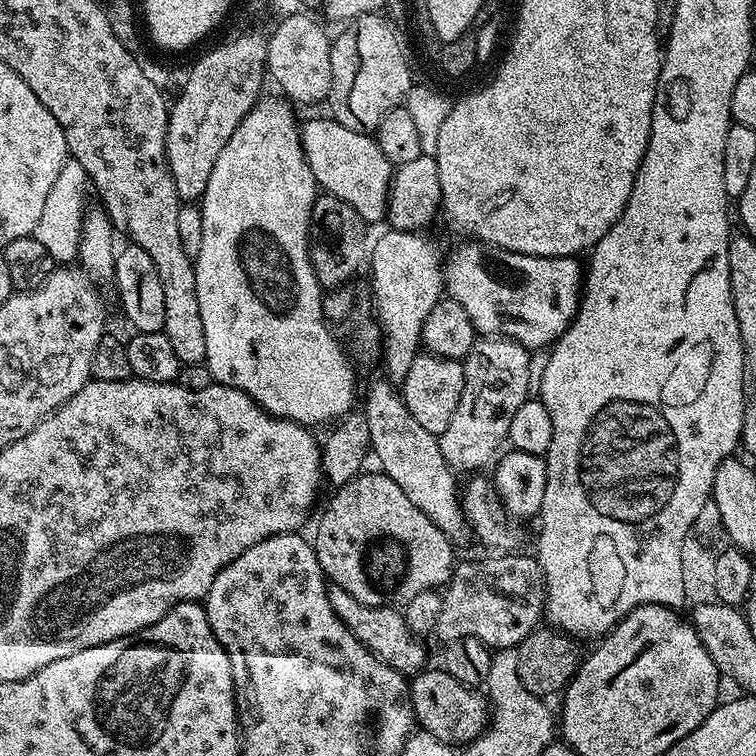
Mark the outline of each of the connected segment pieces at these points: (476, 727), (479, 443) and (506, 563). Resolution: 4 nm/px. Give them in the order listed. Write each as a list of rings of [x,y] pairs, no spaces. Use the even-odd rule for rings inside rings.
[[[429,667],[427,670],[417,672],[410,680],[410,695],[412,698],[412,715],[415,723],[421,729],[430,734],[434,734],[434,738],[438,738],[442,742],[453,746],[467,746],[473,740],[479,738],[489,727],[490,721],[490,705],[489,701],[477,689],[467,688],[462,682],[458,682],[458,678],[450,678],[450,674],[441,670],[439,667]]]
[[[503,336],[476,339],[462,361],[464,385],[458,410],[454,410],[454,419],[439,437],[442,454],[451,469],[460,474],[476,474],[497,459],[498,453],[505,447],[510,422],[518,406],[530,398],[528,388],[533,387],[531,361],[529,349],[517,340],[505,340]]]
[[[488,554],[485,560],[468,560],[457,563],[452,578],[442,592],[442,611],[434,633],[440,642],[458,638],[478,638],[488,648],[515,648],[529,634],[541,627],[544,616],[544,575],[535,555],[512,556],[516,554]]]

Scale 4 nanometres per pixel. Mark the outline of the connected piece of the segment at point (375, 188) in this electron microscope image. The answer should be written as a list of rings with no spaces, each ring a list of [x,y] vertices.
[[[331,118],[312,120],[303,125],[300,141],[304,144],[306,162],[317,185],[327,195],[348,202],[365,225],[383,221],[388,214],[388,191],[392,187],[394,165],[382,154],[369,133],[350,130]]]

